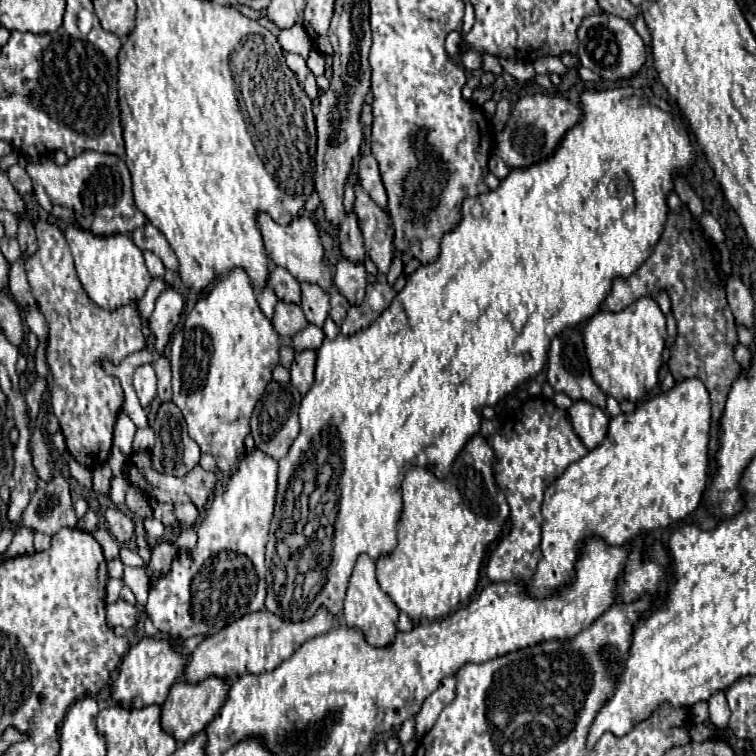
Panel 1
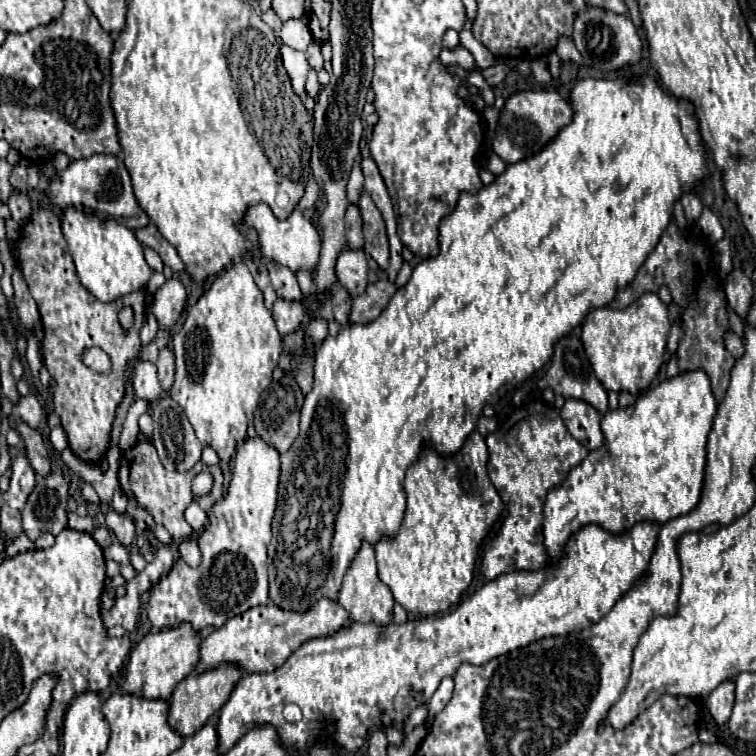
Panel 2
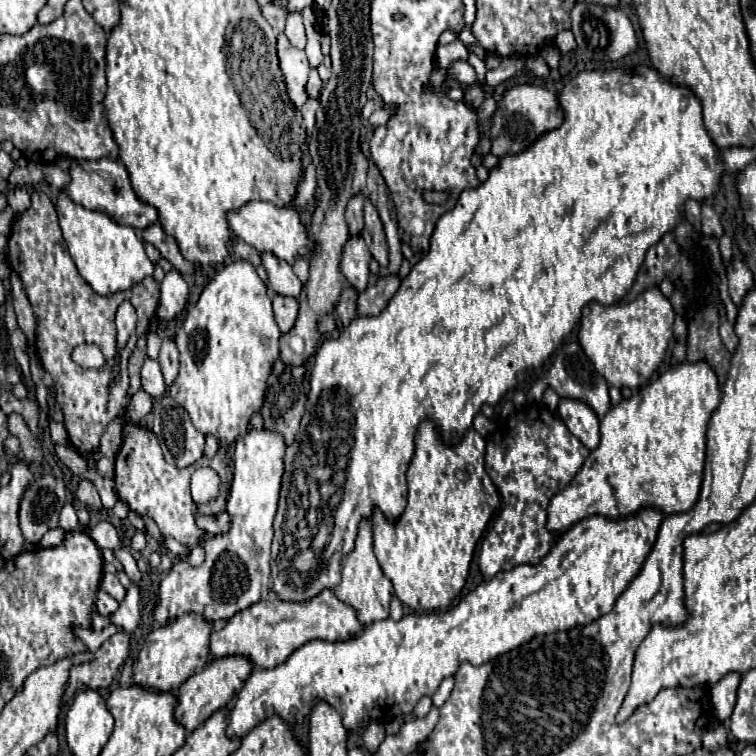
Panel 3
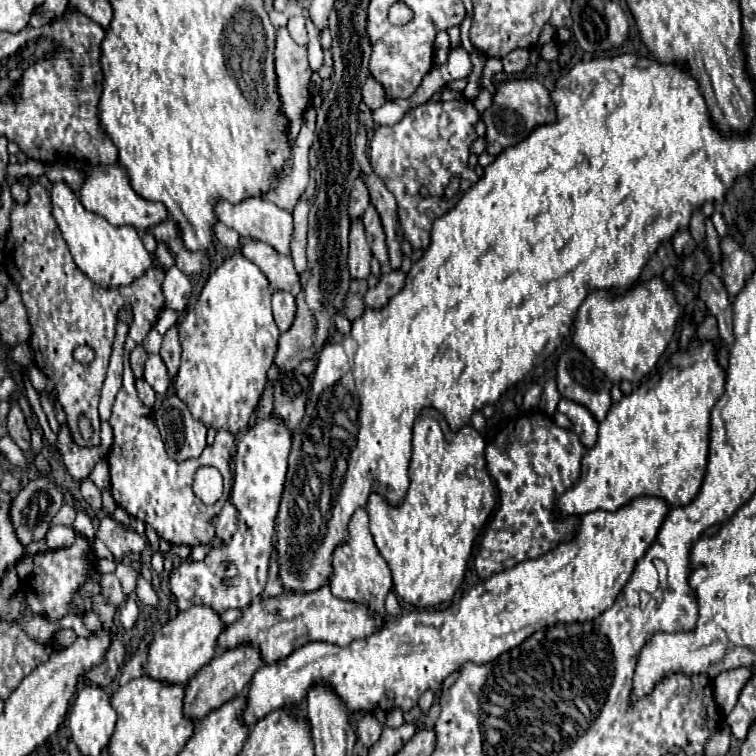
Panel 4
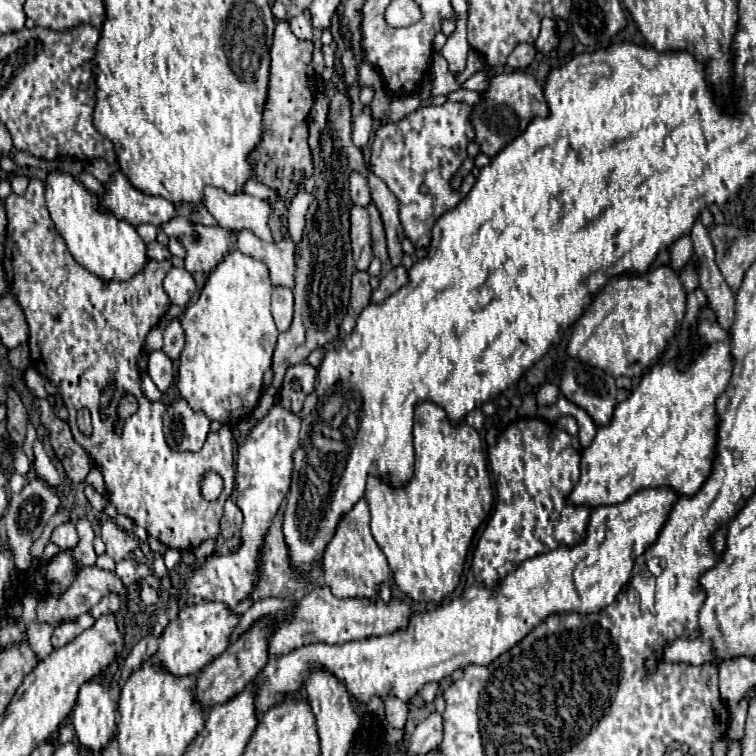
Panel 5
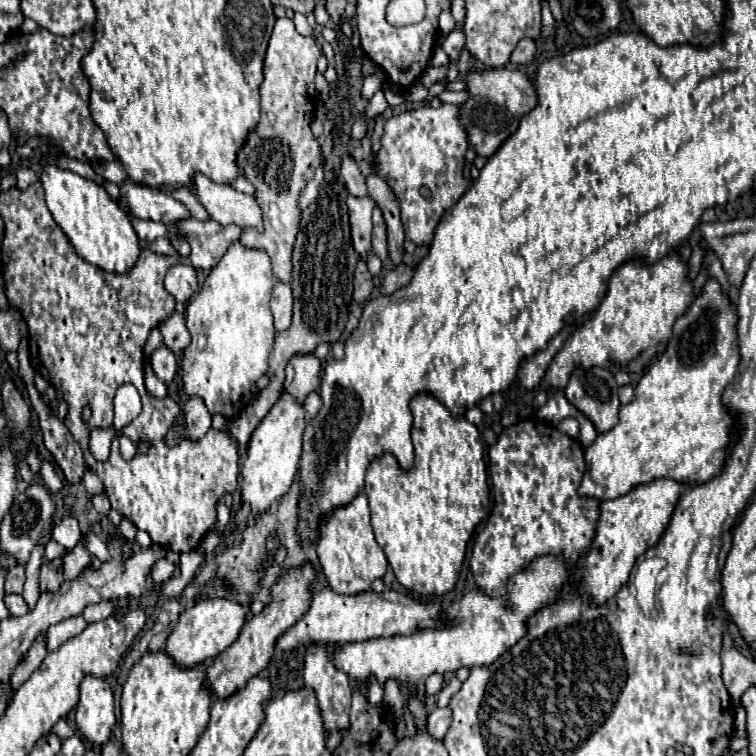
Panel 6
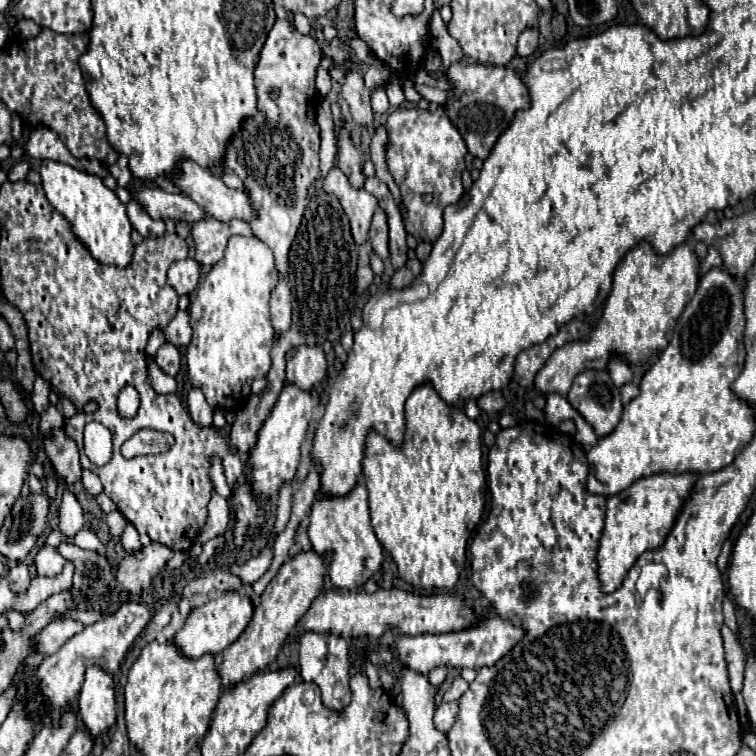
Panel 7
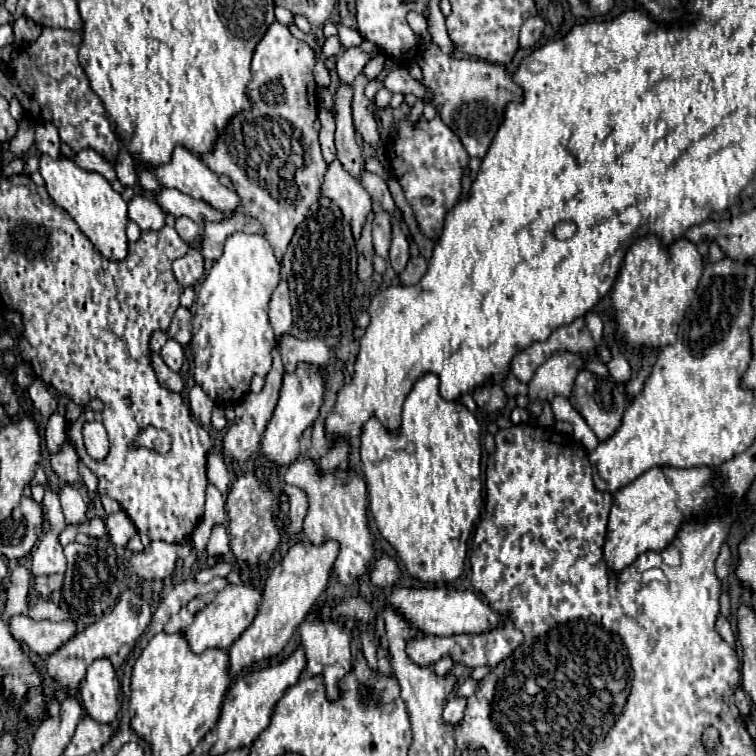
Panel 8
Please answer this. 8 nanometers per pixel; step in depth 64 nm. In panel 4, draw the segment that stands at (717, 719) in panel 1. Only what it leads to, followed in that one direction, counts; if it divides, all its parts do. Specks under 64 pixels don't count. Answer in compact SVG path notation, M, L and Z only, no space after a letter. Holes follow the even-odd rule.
M736 668L736 670L722 672L720 676L714 678L714 698L724 716L728 716L736 706L740 688L744 680L748 680L748 676L752 676L750 668Z

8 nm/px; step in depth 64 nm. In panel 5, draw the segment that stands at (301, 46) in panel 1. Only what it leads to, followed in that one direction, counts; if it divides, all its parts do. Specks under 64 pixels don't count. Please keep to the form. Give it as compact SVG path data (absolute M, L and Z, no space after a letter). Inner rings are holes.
M304 14L290 18L288 24L290 24L290 28L298 40L312 40L312 24L308 22L308 18Z

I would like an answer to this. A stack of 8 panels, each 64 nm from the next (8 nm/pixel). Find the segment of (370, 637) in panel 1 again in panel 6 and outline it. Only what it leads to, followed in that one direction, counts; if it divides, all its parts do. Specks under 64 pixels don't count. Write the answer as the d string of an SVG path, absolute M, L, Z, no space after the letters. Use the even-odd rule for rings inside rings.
M360 492L352 504L332 512L332 516L324 520L324 524L320 524L320 542L316 544L316 550L326 582L336 594L354 596L370 592L372 582L386 574L388 560L384 556L384 550L374 540L368 498L364 492Z

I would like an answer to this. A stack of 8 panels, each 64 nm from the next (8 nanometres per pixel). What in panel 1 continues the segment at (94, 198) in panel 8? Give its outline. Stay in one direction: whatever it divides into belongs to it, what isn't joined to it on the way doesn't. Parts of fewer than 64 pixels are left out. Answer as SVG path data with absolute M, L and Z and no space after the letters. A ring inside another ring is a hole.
M68 224L66 242L72 250L78 278L94 304L98 304L100 308L108 312L114 312L122 306L138 304L142 300L148 284L152 282L152 276L144 264L142 250L136 248L130 236L116 234L110 238L100 238L100 236L92 236L90 232L76 228L74 224Z

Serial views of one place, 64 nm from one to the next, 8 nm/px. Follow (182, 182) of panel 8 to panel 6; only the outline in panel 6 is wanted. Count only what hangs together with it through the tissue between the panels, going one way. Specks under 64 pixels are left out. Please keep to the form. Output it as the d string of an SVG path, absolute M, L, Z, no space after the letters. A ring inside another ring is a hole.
M200 174L194 178L194 196L208 210L210 218L224 226L236 224L240 228L256 228L258 232L264 230L262 208L254 196L242 194L226 184L214 184Z

